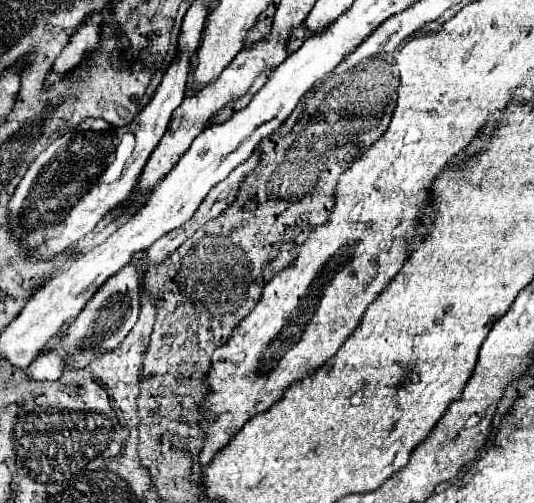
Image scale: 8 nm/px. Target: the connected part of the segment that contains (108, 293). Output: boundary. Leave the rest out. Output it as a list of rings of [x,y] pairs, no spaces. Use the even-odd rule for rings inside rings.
[[[124,266],[120,272],[116,272],[112,278],[108,278],[108,282],[104,282],[104,286],[96,292],[96,296],[88,302],[88,306],[84,306],[84,310],[76,316],[76,320],[68,328],[64,342],[58,346],[58,350],[32,362],[32,366],[28,368],[30,378],[56,380],[58,366],[60,366],[58,356],[62,356],[64,352],[72,354],[76,360],[76,366],[82,368],[90,360],[94,360],[94,354],[116,348],[124,340],[124,336],[132,330],[132,326],[136,324],[138,312],[140,312],[140,274],[132,266]]]

